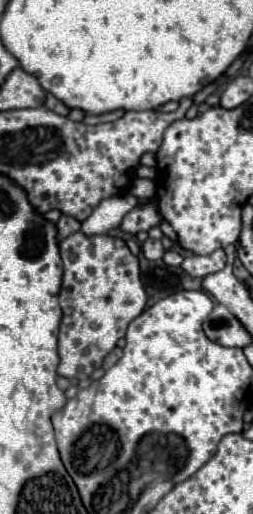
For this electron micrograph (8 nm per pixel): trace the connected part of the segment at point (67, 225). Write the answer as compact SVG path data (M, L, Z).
M60 217L60 221L56 223L56 229L58 229L58 239L64 239L64 237L68 237L68 235L72 235L72 233L76 233L78 229L80 229L80 223L76 221L76 219L72 219L72 217Z

